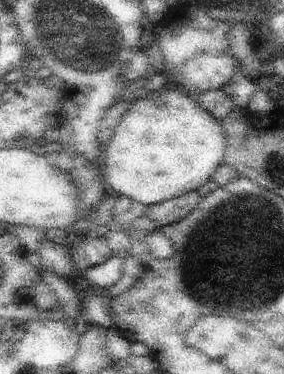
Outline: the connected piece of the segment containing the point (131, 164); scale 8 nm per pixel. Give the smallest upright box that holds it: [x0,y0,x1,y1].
[103,85,228,205]

